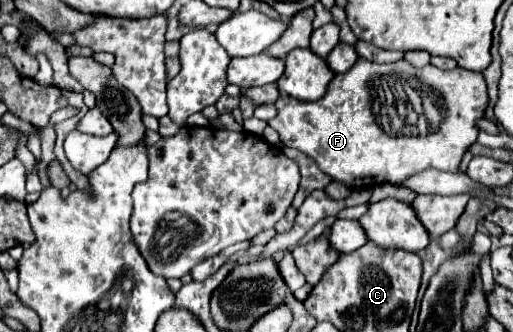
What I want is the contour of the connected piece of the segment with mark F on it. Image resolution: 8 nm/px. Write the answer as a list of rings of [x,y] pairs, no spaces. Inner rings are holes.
[[[359,58],[349,72],[333,76],[325,96],[317,102],[301,102],[281,94],[275,102],[277,116],[269,124],[277,130],[285,146],[297,148],[311,156],[317,166],[335,182],[341,182],[351,189],[363,189],[363,186],[371,189],[372,185],[385,182],[401,184],[403,180],[415,176],[415,172],[429,168],[441,172],[461,172],[461,158],[465,150],[475,144],[479,134],[475,120],[483,116],[487,102],[489,96],[481,72],[471,72],[465,68],[447,72],[435,68],[433,64],[417,70],[405,60],[393,64],[375,64]],[[391,74],[417,78],[419,84],[427,84],[427,88],[435,88],[435,92],[443,96],[447,104],[447,116],[443,118],[443,124],[431,132],[431,136],[415,136],[415,140],[407,140],[407,136],[397,136],[389,124],[383,124],[381,116],[385,114],[383,110],[387,104],[379,82]]]

